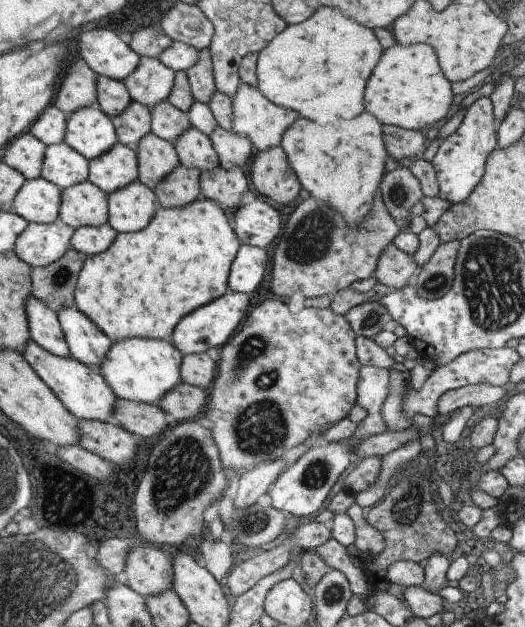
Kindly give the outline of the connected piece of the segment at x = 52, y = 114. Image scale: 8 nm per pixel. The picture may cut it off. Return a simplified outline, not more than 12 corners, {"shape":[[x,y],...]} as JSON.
{"shape":[[53,105],[26,130],[45,146],[63,141],[66,116]]}

